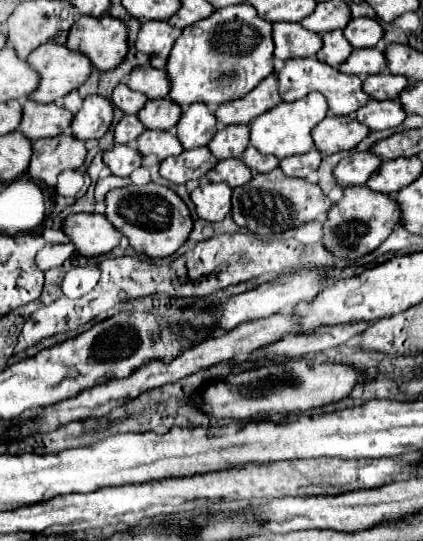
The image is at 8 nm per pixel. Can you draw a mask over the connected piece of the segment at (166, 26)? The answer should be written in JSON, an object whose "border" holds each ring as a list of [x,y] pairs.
{"border":[[[147,20],[139,30],[135,46],[151,56],[155,68],[165,68],[165,60],[169,60],[169,52],[179,36],[181,28],[173,28],[167,20]]]}

